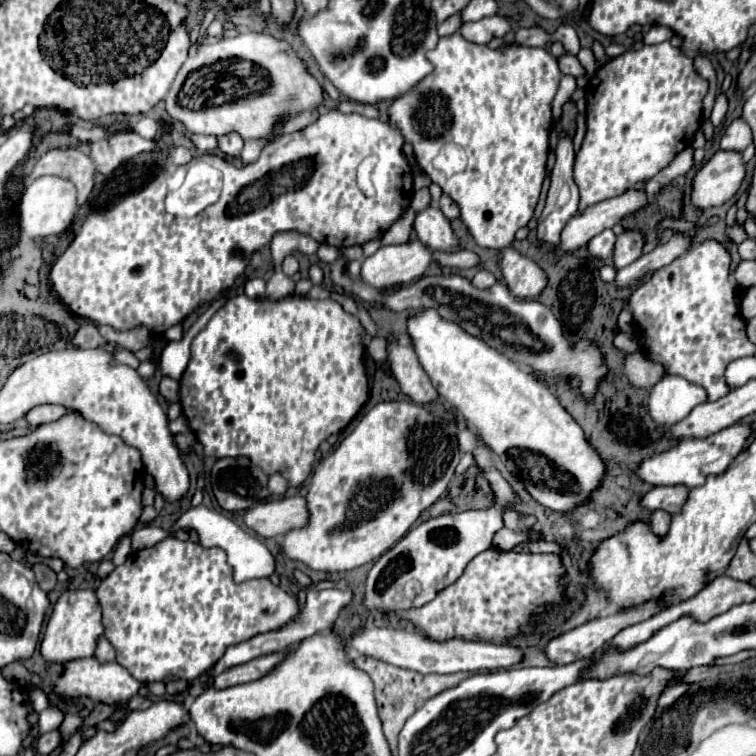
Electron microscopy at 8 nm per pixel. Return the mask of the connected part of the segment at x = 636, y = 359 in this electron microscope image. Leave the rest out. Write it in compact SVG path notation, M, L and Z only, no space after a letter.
M634 353L634 355L626 355L626 361L624 361L624 369L626 369L626 375L630 379L630 383L634 387L654 387L664 375L664 367L648 357L644 357L644 353Z

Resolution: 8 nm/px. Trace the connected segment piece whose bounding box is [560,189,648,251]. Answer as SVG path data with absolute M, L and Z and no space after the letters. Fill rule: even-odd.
M630 189L620 197L606 199L602 203L596 203L588 207L582 215L576 215L568 221L568 225L562 231L562 251L576 251L584 247L594 235L600 231L614 227L620 223L626 215L634 215L642 207L648 205L648 195L644 189Z

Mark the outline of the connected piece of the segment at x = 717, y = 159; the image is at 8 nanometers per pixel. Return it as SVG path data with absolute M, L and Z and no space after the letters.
M718 151L696 173L692 187L692 203L700 209L716 207L730 201L742 185L746 163L738 151Z

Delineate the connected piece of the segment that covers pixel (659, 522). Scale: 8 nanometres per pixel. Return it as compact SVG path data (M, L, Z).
M652 511L652 531L654 535L664 537L670 527L670 513L666 511Z

